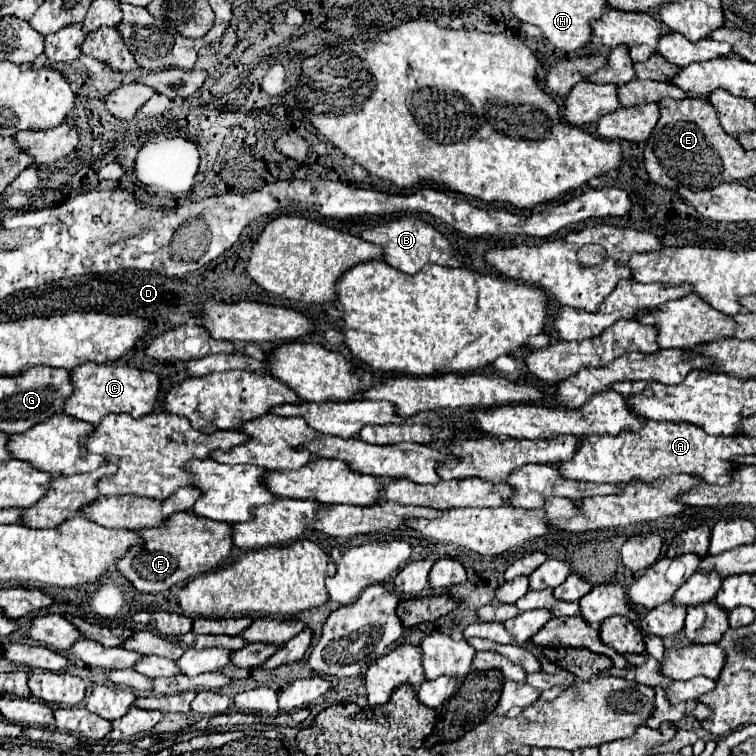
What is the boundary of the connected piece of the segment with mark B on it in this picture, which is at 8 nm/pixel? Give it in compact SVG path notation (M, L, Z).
M400 216L392 222L378 224L374 228L366 228L360 234L360 238L382 246L384 262L390 264L392 268L404 272L404 274L414 274L414 272L422 270L426 264L446 266L446 260L452 258L452 254L454 254L454 248L446 240L446 236L442 236L436 228L432 228L430 224L426 224L426 222L422 222L420 218L414 218L414 216Z

